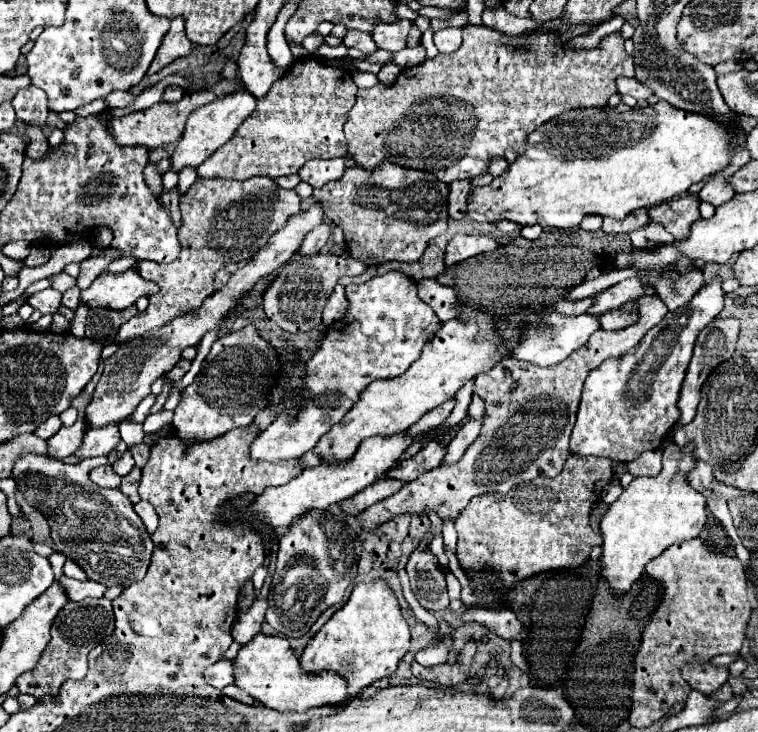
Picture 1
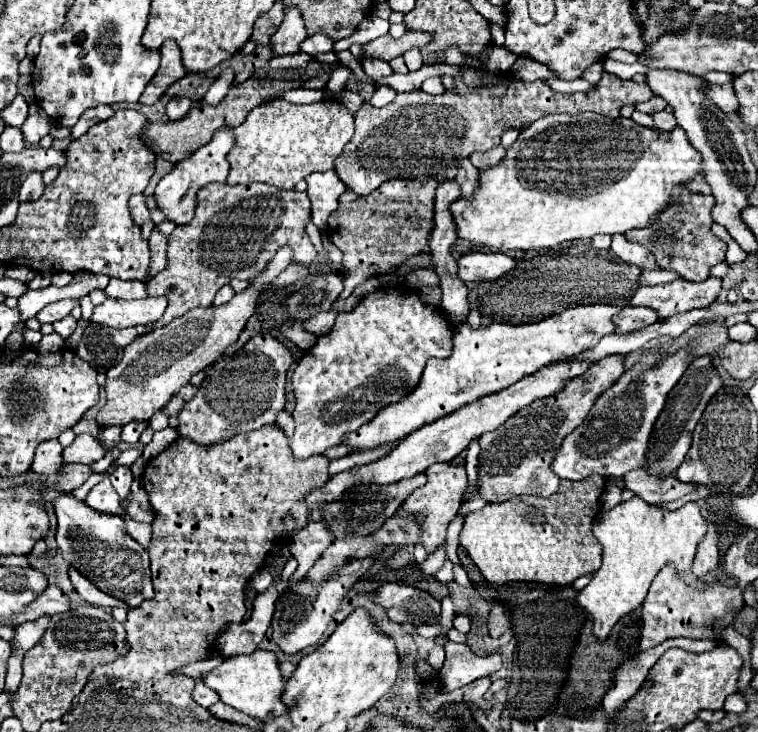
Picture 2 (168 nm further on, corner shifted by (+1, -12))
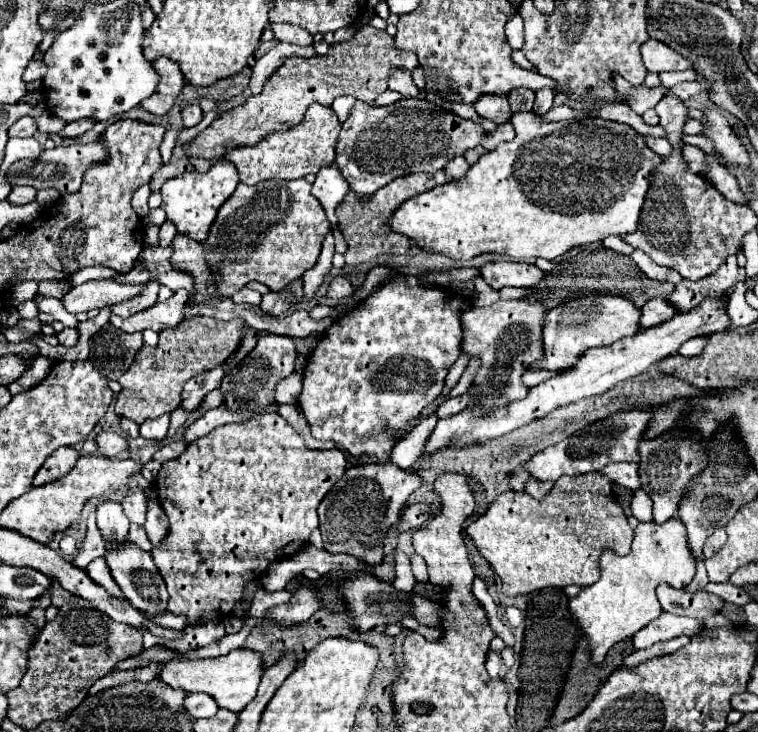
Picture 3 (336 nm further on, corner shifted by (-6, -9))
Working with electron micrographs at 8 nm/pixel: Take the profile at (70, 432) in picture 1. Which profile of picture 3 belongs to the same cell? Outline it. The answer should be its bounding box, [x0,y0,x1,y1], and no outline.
[95,431,127,457]

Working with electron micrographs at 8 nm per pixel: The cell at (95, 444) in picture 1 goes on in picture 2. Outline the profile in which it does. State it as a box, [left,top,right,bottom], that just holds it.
[100,428,122,450]

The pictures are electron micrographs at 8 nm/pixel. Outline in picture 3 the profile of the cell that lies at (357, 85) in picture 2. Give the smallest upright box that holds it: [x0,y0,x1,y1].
[183,25,417,171]

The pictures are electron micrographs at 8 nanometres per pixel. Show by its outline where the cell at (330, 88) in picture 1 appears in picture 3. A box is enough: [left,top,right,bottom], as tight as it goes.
[227,103,341,185]

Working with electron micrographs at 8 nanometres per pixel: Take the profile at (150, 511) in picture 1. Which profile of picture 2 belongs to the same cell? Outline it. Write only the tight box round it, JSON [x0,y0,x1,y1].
[126,520,150,548]

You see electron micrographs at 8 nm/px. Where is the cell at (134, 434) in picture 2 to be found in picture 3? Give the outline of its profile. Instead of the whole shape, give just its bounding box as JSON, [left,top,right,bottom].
[141,415,169,441]

